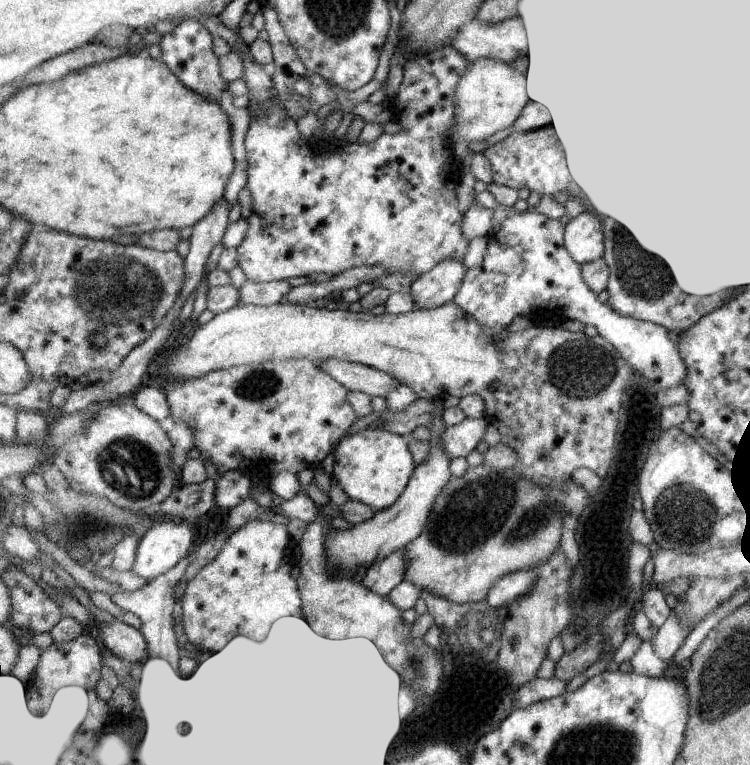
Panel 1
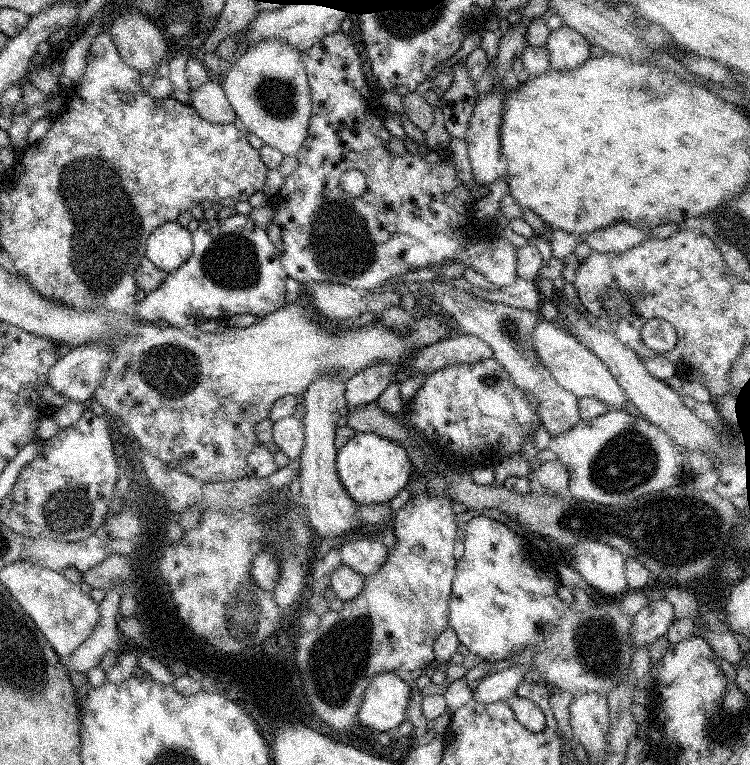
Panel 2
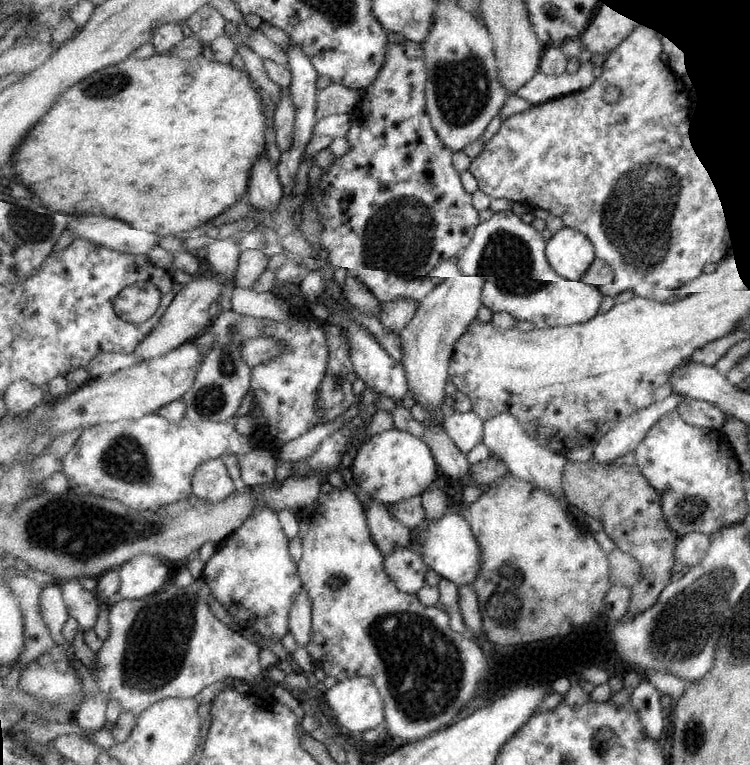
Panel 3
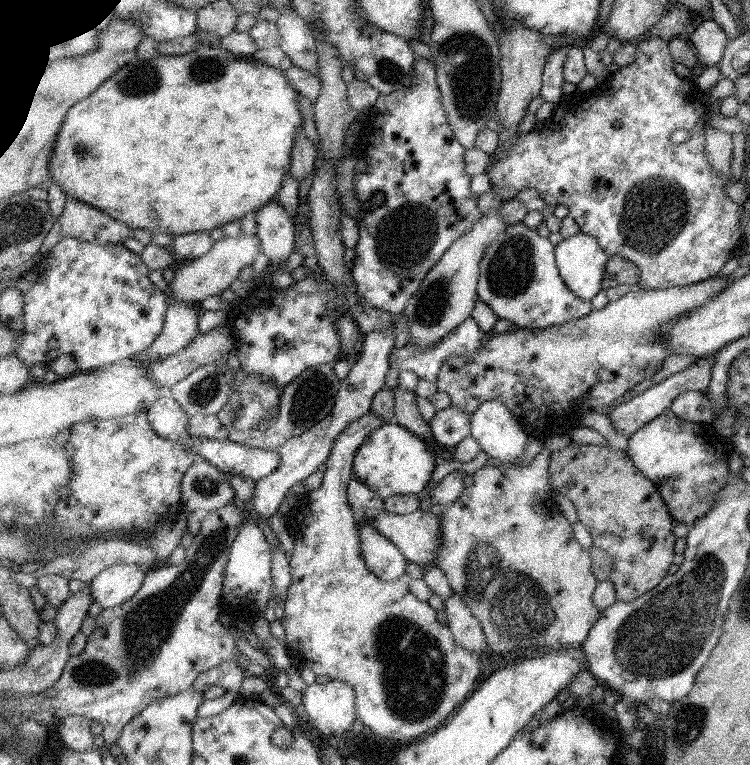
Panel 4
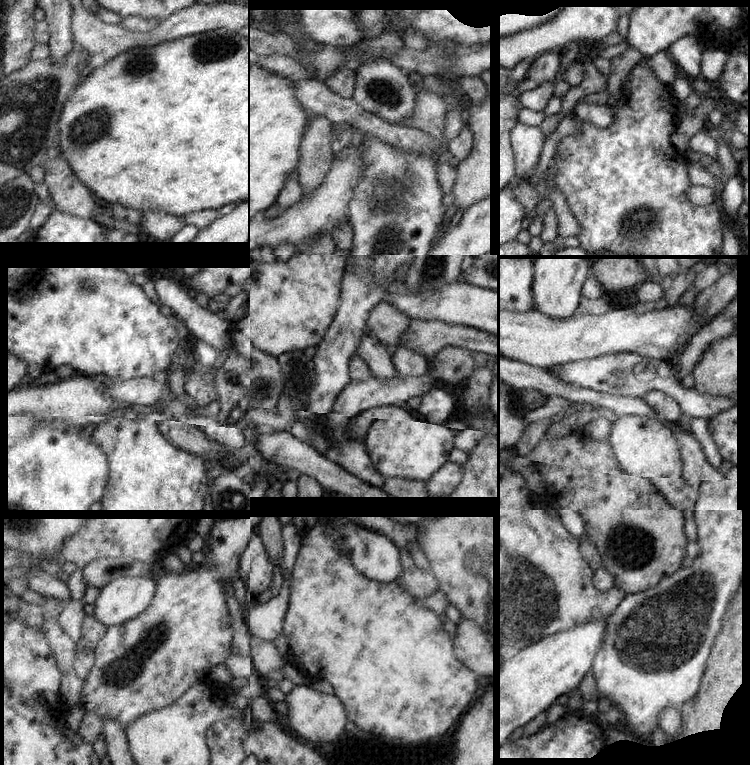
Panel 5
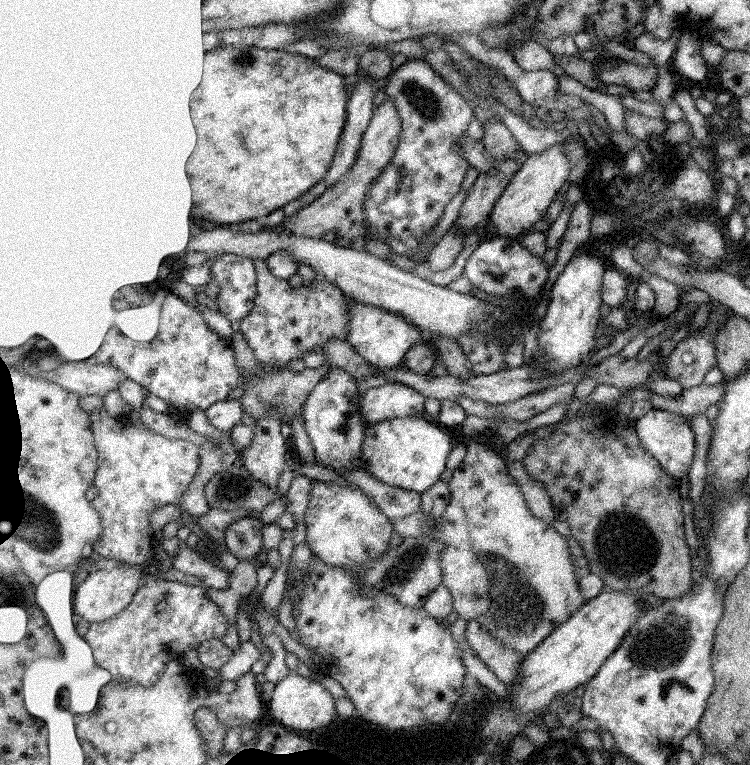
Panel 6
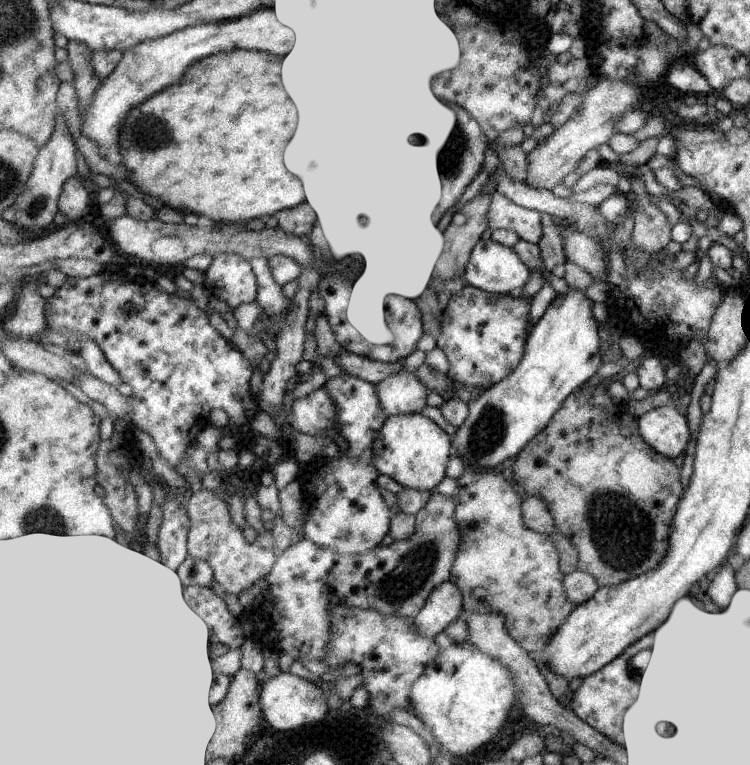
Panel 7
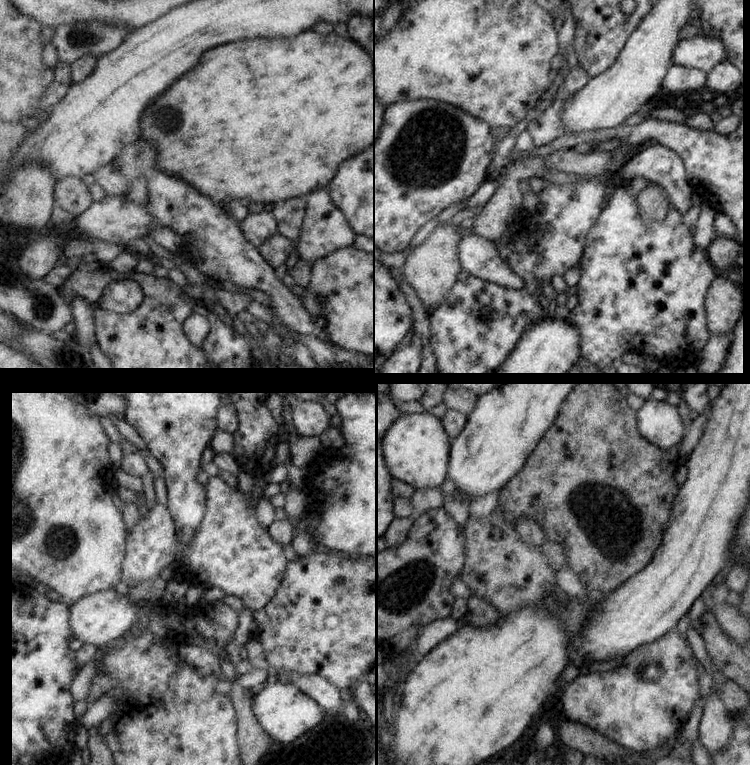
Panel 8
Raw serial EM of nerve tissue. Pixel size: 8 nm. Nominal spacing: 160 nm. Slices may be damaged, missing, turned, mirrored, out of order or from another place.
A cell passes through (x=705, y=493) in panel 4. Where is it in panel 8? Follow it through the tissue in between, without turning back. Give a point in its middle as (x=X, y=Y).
(x=663, y=423)

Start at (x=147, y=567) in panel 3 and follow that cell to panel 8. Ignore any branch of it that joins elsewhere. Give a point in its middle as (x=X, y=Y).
(x=105, y=617)

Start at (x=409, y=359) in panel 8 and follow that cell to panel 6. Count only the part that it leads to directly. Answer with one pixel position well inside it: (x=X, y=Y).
(x=389, y=401)

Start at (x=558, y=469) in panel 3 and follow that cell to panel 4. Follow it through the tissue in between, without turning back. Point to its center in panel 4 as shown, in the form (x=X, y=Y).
(x=494, y=425)

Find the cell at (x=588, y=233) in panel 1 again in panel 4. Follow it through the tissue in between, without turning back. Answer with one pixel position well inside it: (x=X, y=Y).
(x=584, y=264)

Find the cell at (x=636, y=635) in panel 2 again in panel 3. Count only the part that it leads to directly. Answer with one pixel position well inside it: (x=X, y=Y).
(x=83, y=605)

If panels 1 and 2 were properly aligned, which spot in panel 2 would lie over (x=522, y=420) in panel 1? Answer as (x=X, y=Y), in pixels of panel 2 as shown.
(x=227, y=420)

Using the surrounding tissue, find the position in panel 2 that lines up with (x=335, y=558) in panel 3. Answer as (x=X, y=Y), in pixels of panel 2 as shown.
(x=424, y=557)

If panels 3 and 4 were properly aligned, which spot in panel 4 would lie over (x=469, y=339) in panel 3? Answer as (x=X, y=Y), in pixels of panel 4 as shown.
(x=459, y=338)

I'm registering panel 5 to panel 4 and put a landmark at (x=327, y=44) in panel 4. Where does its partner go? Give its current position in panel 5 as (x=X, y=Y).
(x=307, y=53)

